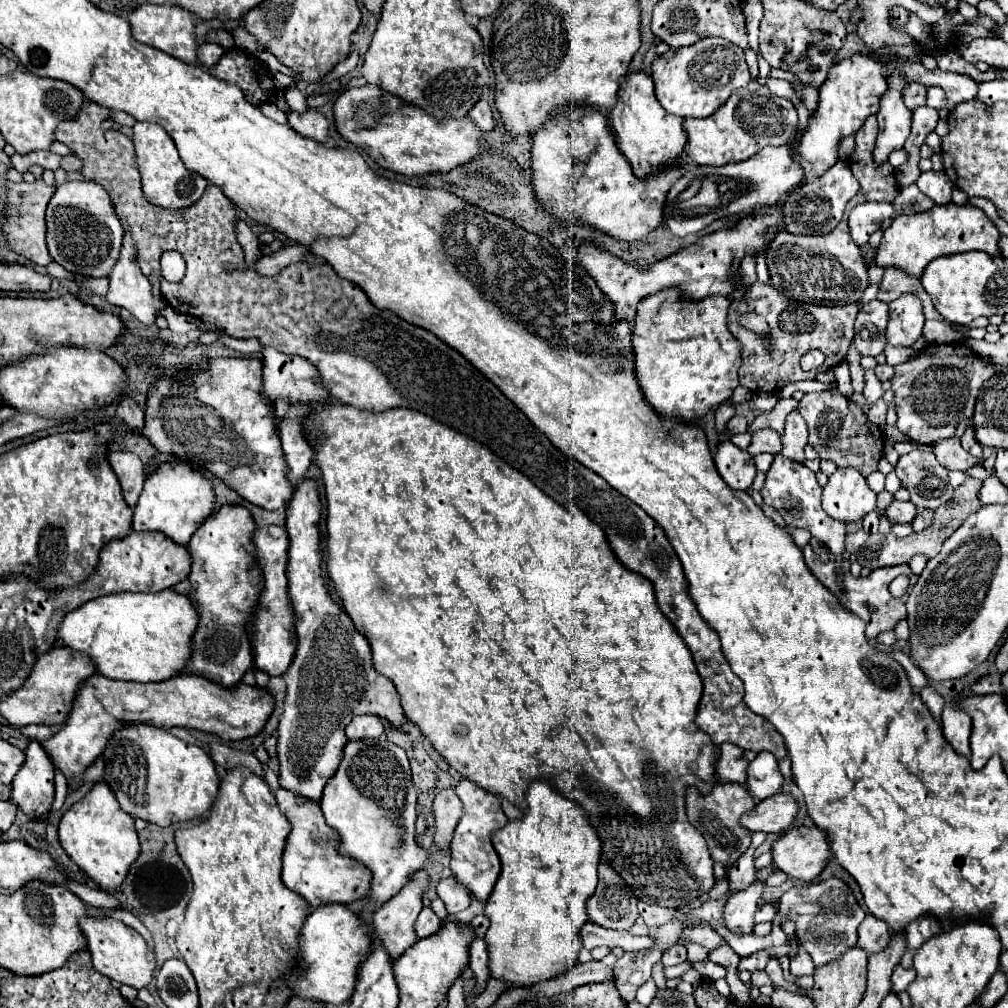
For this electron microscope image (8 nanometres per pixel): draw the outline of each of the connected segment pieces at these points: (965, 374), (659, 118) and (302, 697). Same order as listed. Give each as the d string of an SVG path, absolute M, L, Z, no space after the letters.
M962 343L928 345L906 363L894 367L892 391L894 409L898 415L896 427L920 445L932 445L938 439L952 437L964 419L974 415L974 403L986 379L996 373L978 353Z
M632 71L620 79L618 101L608 113L612 131L616 135L616 145L630 161L638 177L660 173L668 163L674 163L686 145L686 133L682 129L684 117L664 113L662 105L654 95L654 81L642 71Z
M302 481L294 497L290 499L286 507L286 531L290 537L290 549L288 549L288 567L286 567L286 577L288 577L288 595L292 601L294 609L294 627L296 627L296 637L298 637L298 647L296 655L292 659L292 665L284 673L286 681L286 699L284 699L284 713L278 723L278 761L280 761L280 773L278 781L280 787L286 791L292 791L308 801L318 803L322 797L322 791L330 777L336 773L346 737L344 729L348 721L354 715L362 713L374 713L378 717L388 719L388 723L396 729L400 729L406 723L402 705L400 705L400 695L394 687L392 681L376 673L372 665L372 653L366 637L356 631L352 619L342 611L332 597L328 595L326 583L322 579L320 563L322 563L322 553L320 553L320 533L318 533L318 521L320 521L320 497L318 497L318 487L314 481Z

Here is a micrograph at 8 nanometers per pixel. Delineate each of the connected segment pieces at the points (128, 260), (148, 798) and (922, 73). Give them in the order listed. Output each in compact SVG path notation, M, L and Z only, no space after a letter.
M122 221L122 227L124 227L124 241L122 241L120 257L116 259L116 263L114 263L112 271L110 271L110 289L106 293L106 299L112 305L118 305L118 307L128 309L138 321L142 321L146 325L152 325L154 319L156 319L156 311L158 309L164 309L166 307L166 301L162 296L152 295L152 283L142 275L142 271L138 267L138 261L136 261L138 249L136 249L134 237L130 233L130 225L126 221Z
M124 725L108 741L102 781L112 789L120 807L134 817L156 825L174 825L204 815L216 799L220 779L214 761L192 743L154 725Z
M906 63L906 67L902 67L902 69L906 71L906 77L910 81L922 83L926 87L942 87L948 97L948 109L952 109L960 101L968 101L968 99L976 97L976 93L978 93L978 81L974 81L968 75L948 73L942 69L928 71L920 63L912 63L912 65Z

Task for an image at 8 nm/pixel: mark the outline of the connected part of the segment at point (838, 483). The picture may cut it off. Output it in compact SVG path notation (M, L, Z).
M846 467L846 469L836 469L826 487L824 487L824 493L822 493L822 507L824 511L832 517L832 519L838 519L842 523L852 523L852 521L858 521L862 519L866 513L870 513L872 509L876 509L876 493L868 487L866 479L860 475L860 471L852 469L852 467Z

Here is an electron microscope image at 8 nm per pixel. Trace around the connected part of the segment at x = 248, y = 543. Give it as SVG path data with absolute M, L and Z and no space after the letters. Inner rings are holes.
M226 505L212 513L186 545L192 557L192 569L188 575L192 591L188 593L188 599L198 611L200 621L192 637L192 655L184 673L204 677L226 689L236 687L252 667L252 647L244 633L246 621L262 589L262 573L256 565L252 545L254 529L254 519L248 509Z

